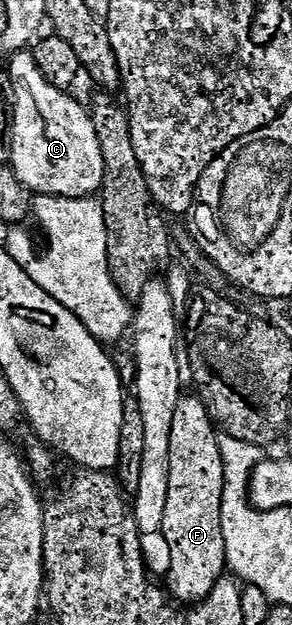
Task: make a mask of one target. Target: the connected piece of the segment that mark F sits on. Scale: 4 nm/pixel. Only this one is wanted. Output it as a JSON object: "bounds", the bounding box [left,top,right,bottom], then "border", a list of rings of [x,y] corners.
{"bounds":[163,394,228,605],"border":[[[198,394],[179,398],[177,413],[173,413],[173,433],[169,433],[169,501],[165,501],[163,536],[169,541],[171,554],[165,587],[180,604],[194,605],[209,597],[228,570],[221,533],[225,469],[219,436],[217,424]]]}

